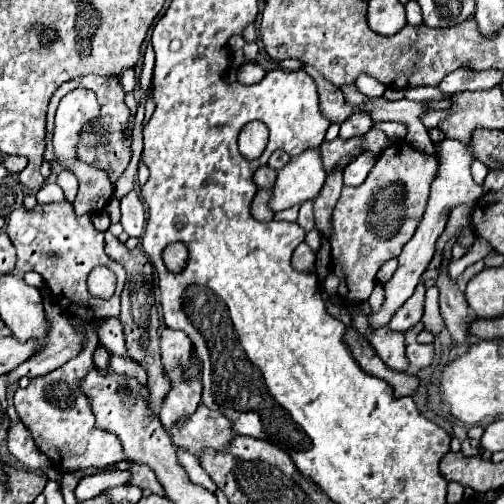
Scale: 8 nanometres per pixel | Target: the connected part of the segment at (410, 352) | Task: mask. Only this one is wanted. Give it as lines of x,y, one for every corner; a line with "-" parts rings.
408,344
406,346
406,358
414,368
426,368
432,362
434,346
432,344

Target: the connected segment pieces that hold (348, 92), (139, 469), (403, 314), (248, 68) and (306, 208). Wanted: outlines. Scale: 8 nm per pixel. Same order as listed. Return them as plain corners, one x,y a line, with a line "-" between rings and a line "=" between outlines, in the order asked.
342,86
342,92
344,92
344,98
346,98
346,102
350,102
350,104
358,104
358,102
368,102
370,98
364,96
364,94
358,94
358,90
354,88
354,86
=
130,462
128,472
132,474
130,476
130,484
136,484
136,486
140,486
144,490
150,490
152,494
160,494
162,496
162,486
160,486
160,482
156,480
154,472
148,466
142,466
138,462
=
420,282
416,286
416,292
410,296
410,300
404,302
404,306
396,312
396,316
390,320
390,328
396,332
406,332
408,328
412,328
416,322
420,322
422,314
424,314
424,282
=
244,64
242,68
238,68
236,82
238,84
254,84
254,82
260,82
264,78
264,74
266,72
258,64
=
304,202
304,204
300,206
298,224
300,224
304,230
312,230
312,228
314,228
314,212
312,212
312,202

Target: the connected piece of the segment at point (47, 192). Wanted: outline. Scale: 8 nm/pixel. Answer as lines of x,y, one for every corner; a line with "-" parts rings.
46,182
44,188
36,192
36,198
38,198
38,204
50,204
50,202
66,200
62,188
58,184
54,184
54,182

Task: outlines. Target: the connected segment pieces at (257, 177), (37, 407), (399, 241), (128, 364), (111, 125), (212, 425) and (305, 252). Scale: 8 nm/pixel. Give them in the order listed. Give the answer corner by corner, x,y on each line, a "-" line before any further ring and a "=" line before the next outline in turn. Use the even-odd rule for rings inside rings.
260,166
256,172
254,172
254,184
258,188
270,188
276,180
276,170
270,168
270,166
=
70,318
70,324
74,328
80,328
88,342
82,346
80,354
66,362
62,368
46,374
32,378
26,388
18,388
14,394
14,408
24,422
24,426
32,432
38,448
50,458
50,462
60,470
60,472
78,472
90,466
108,466
124,458
120,440
104,430
94,428
94,414
90,410
90,404
86,404
86,396
82,394
78,382
80,378
86,376
92,362
92,354
98,346
98,336
94,334
92,322
78,322
78,318
=
394,142
380,152
374,168
360,186
344,186
340,200
332,210
330,242
332,270
340,278
338,294
346,302
354,304
368,300
376,284
378,268
390,258
398,258
404,244
414,236
430,196
436,169
435,156
414,150
408,142
-
400,188
404,194
398,196
=
110,356
110,370
118,372
118,374
136,376
142,384
146,384
146,370
128,356
=
82,76
82,78
74,78
66,84
62,84
52,102
50,102
50,108
47,110
46,120
46,154
44,158
48,162
54,162
56,156
54,156
54,148
52,148
52,132
54,132
54,114
56,114
56,108
58,108
58,102
60,98
66,96
66,92
70,90
76,90
76,88
88,88
96,94
98,98
98,104
100,104
100,118
90,122
84,130
82,130
82,140
80,140
80,160
86,162
86,164
96,164
100,170
106,170
108,176
110,176
110,182
116,182
120,178
120,174
126,170
128,162
130,162
130,136
128,136
128,130
130,130
130,110
128,106
124,104
124,90
120,86
118,80
114,78
102,78
102,76
=
202,404
192,416
176,424
170,434
176,448
184,448
192,454
198,454
202,448
226,450
228,442
232,442
234,438
234,430
230,430
230,420
222,418
218,410
208,410
=
300,244
292,254
292,266
298,272
312,272
314,270
314,258
316,258
316,254
312,252
312,248
306,244

